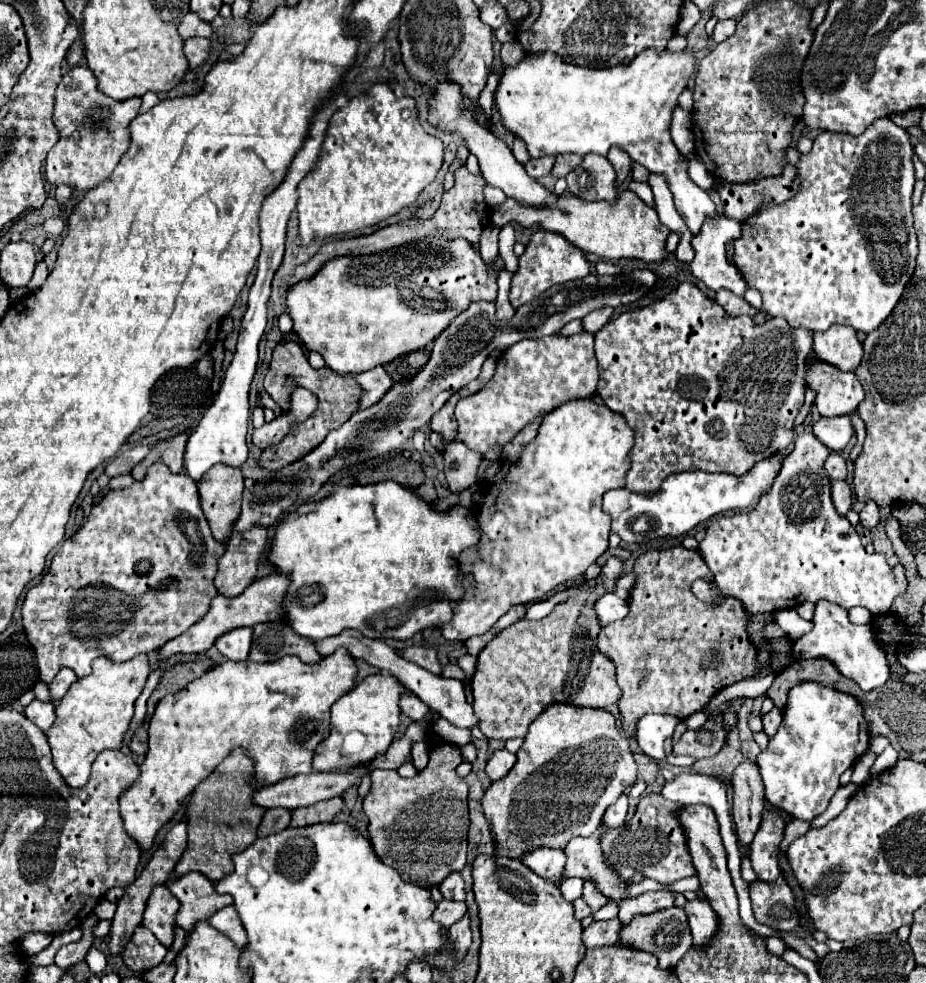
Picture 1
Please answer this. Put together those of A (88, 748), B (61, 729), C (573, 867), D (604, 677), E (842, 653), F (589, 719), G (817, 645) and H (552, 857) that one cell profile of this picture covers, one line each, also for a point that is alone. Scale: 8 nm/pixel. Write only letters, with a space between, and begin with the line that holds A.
A B
C
D
E G
F
H

